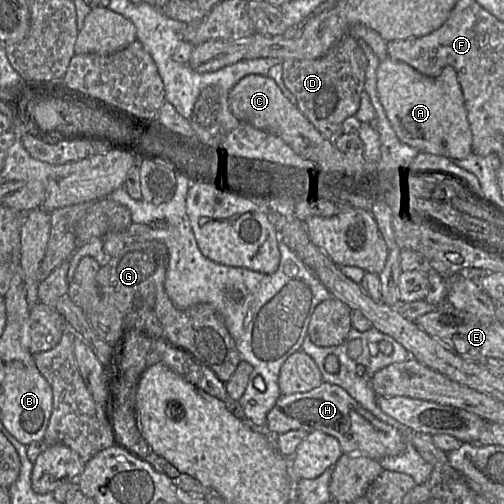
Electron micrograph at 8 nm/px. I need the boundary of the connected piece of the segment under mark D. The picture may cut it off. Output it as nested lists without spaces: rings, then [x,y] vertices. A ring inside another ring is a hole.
[[[352,35],[343,36],[324,56],[316,59],[287,59],[281,63],[282,79],[285,87],[296,97],[297,107],[312,125],[328,140],[334,140],[342,134],[343,121],[354,116],[360,106],[364,91],[368,58],[359,41]]]

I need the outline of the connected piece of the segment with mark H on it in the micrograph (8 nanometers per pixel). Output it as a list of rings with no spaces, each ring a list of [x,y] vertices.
[[[327,382],[308,392],[281,395],[267,414],[266,426],[270,433],[278,435],[290,430],[322,431],[339,441],[343,453],[377,461],[397,456],[407,446],[397,429],[378,419],[343,388]]]

